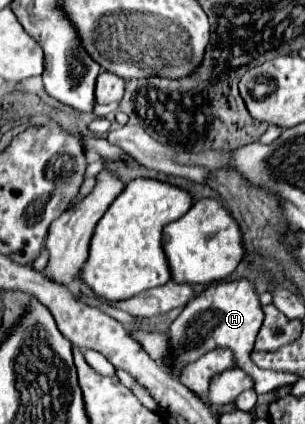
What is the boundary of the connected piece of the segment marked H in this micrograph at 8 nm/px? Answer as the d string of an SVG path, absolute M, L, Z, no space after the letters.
M236 280L236 282L220 282L210 286L206 292L196 296L182 312L180 316L170 324L168 336L170 336L170 352L166 356L168 370L174 374L180 374L180 370L196 362L200 356L214 348L230 348L234 354L236 364L246 364L246 374L254 380L254 390L258 394L268 392L282 384L282 374L276 374L272 370L260 370L252 358L250 352L254 348L254 338L262 326L262 308L258 294L254 292L252 282L248 280Z

